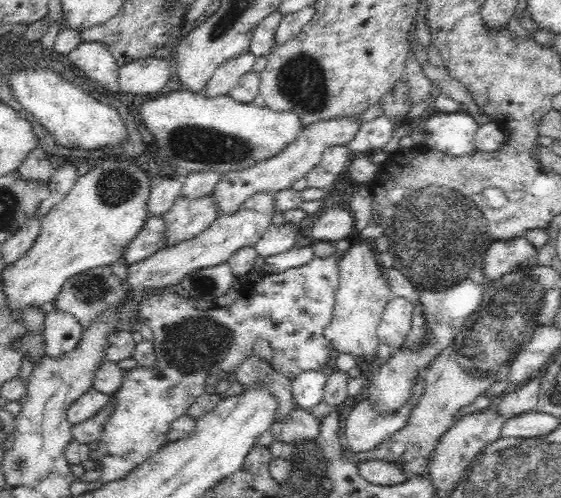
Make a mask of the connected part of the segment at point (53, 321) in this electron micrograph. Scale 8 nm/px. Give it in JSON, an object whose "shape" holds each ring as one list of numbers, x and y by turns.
{"shape":[[50,311,45,314,45,354,48,357,61,357,75,349,80,342,83,330,72,314,64,311]]}

